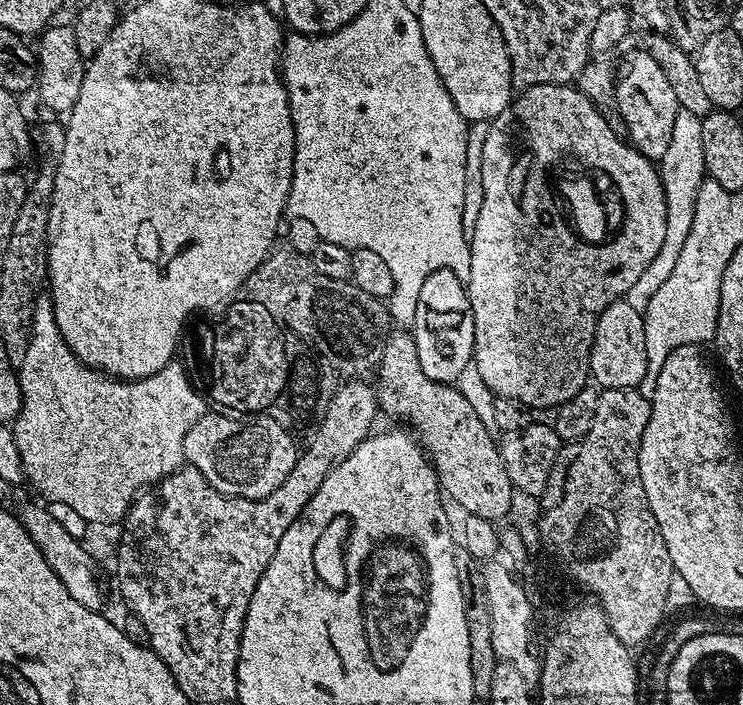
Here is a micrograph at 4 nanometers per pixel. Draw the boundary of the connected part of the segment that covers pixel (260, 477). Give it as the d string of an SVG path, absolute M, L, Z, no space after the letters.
M208 410L190 426L184 439L184 458L199 470L210 486L214 486L214 490L227 496L257 500L278 490L278 486L286 482L290 470L294 470L298 447L292 440L295 440L293 433L287 432L267 414L237 418L220 410Z

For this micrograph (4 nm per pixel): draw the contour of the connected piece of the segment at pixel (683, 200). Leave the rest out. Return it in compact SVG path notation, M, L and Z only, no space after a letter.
M682 110L676 116L671 117L670 122L674 126L674 131L670 133L670 146L658 162L662 190L666 194L666 238L662 238L662 246L659 248L658 254L654 254L650 266L646 266L646 270L642 270L638 282L634 282L634 286L630 286L626 297L628 304L634 306L634 310L638 310L641 314L646 310L646 306L650 306L650 298L654 298L654 293L665 284L666 278L670 278L670 274L674 270L674 262L678 262L678 254L681 252L683 244L686 243L686 234L690 234L690 222L694 222L696 191L700 189L702 179L701 117Z

